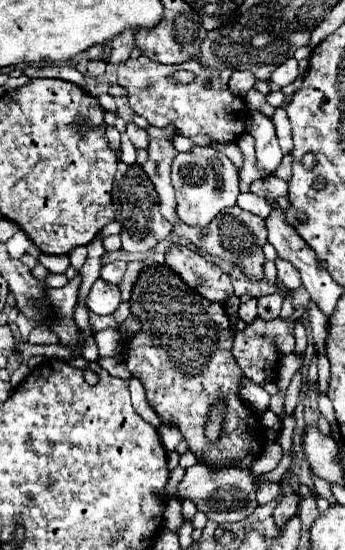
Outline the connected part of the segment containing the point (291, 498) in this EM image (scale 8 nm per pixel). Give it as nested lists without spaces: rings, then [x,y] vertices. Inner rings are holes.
[[[288,493],[280,499],[280,503],[274,509],[274,523],[278,529],[282,529],[286,525],[286,521],[290,521],[290,517],[294,517],[298,511],[298,495],[296,493]]]

